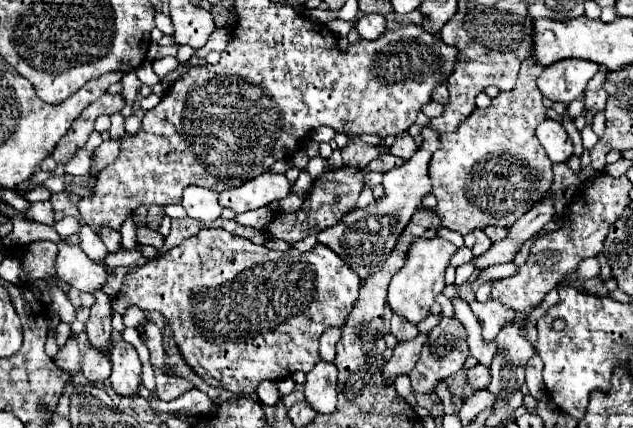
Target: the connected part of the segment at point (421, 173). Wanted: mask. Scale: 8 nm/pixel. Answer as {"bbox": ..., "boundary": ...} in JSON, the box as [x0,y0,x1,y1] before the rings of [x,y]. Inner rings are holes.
{"bbox":[317,126,441,282],"boundary":[[[427,126],[421,130],[421,136],[423,136],[423,144],[415,152],[415,156],[411,160],[407,160],[403,166],[399,166],[397,170],[385,172],[383,198],[379,198],[373,204],[369,204],[367,208],[363,208],[363,214],[353,224],[345,224],[343,220],[339,220],[333,228],[327,228],[325,232],[319,232],[319,236],[317,236],[317,240],[323,246],[331,248],[337,256],[341,256],[345,260],[345,264],[349,264],[349,268],[353,268],[357,272],[361,282],[365,282],[371,274],[381,270],[385,256],[389,256],[389,252],[393,250],[399,234],[405,230],[413,212],[421,204],[421,198],[427,192],[431,192],[431,184],[427,178],[427,166],[429,166],[433,152],[441,144],[439,144],[439,134]]]}

